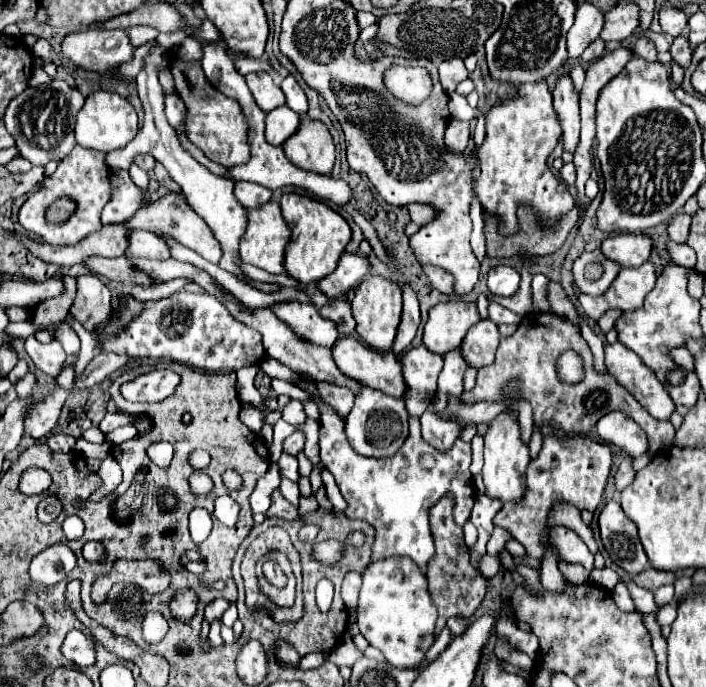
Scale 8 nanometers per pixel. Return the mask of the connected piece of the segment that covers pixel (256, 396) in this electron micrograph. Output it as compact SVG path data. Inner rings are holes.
M247 366L236 372L239 400L262 411L267 411L264 399L254 384L255 374L257 374L257 366Z

